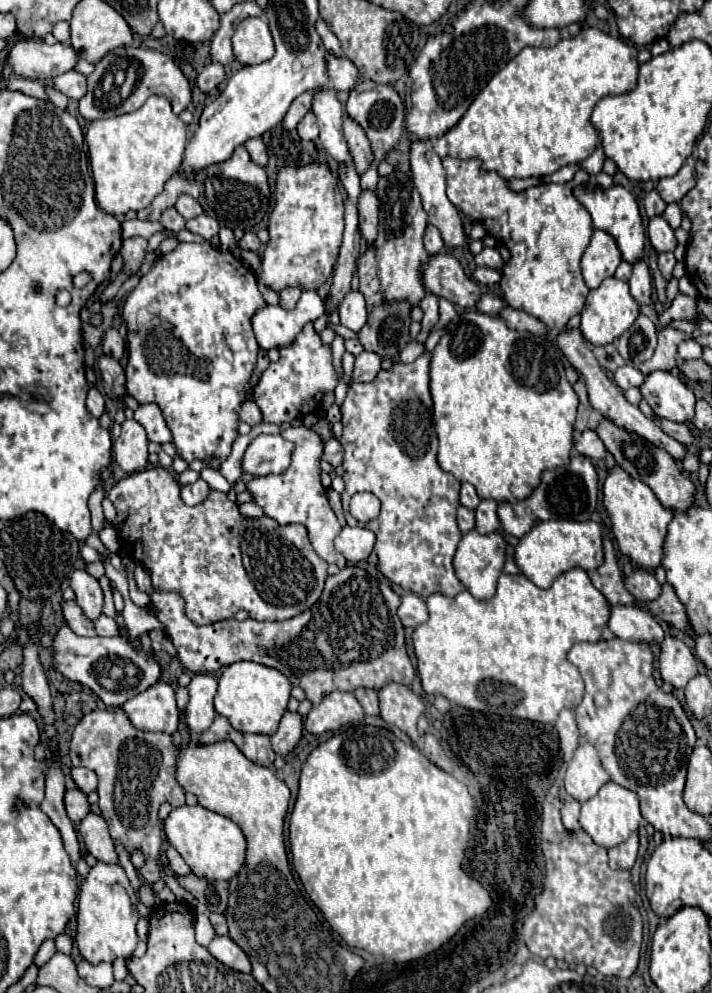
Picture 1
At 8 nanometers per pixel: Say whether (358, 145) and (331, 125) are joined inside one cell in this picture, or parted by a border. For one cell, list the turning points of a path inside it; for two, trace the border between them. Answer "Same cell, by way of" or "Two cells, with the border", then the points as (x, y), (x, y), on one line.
Two cells, with the border (346, 112), (342, 118), (342, 130), (344, 133), (345, 141), (349, 146), (351, 157), (353, 158), (353, 165)

